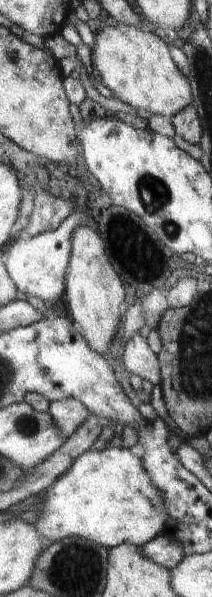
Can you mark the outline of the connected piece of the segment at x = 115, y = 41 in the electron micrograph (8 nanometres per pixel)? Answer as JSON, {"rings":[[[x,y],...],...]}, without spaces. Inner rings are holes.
{"rings":[[[119,23],[117,26],[105,25],[98,30],[94,37],[95,45],[90,54],[93,70],[99,73],[100,81],[113,92],[113,96],[117,100],[150,114],[168,118],[192,104],[193,95],[190,89],[190,82],[173,62],[165,38],[123,23]]]}

